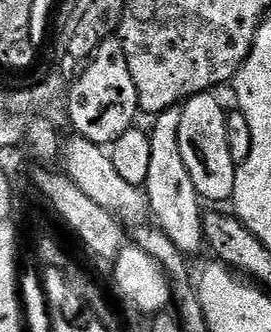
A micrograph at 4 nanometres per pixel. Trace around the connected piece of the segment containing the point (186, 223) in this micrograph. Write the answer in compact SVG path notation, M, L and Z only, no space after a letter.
M168 108L161 112L159 116L151 121L152 128L148 132L150 138L150 170L146 173L146 182L144 183L144 193L148 195L148 211L155 227L170 238L170 242L184 253L185 257L192 258L200 248L205 247L204 225L202 217L202 201L198 190L194 190L194 182L190 179L190 172L186 170L186 164L182 162L182 152L178 150L178 122L182 120L180 108Z

